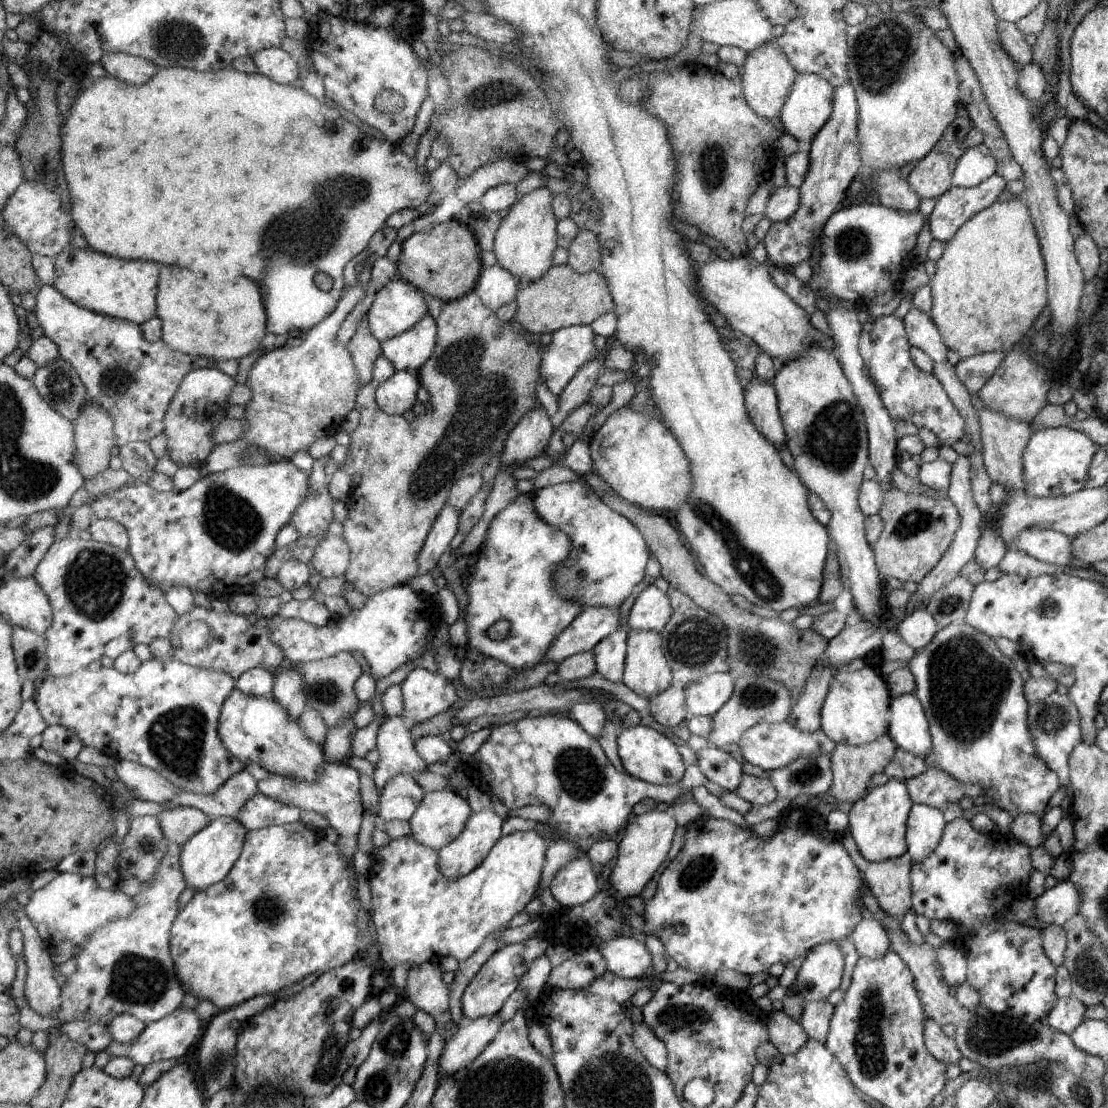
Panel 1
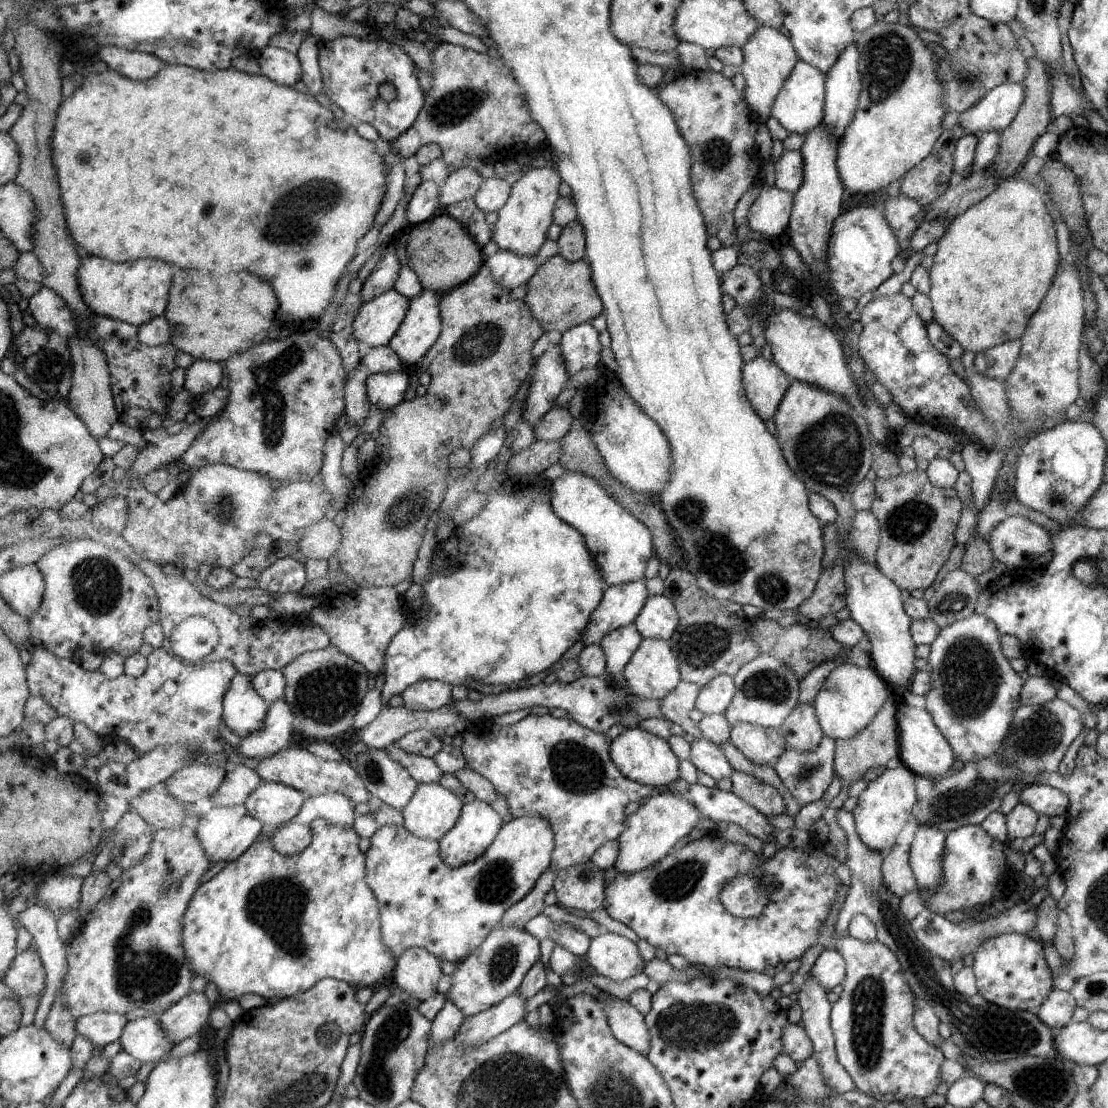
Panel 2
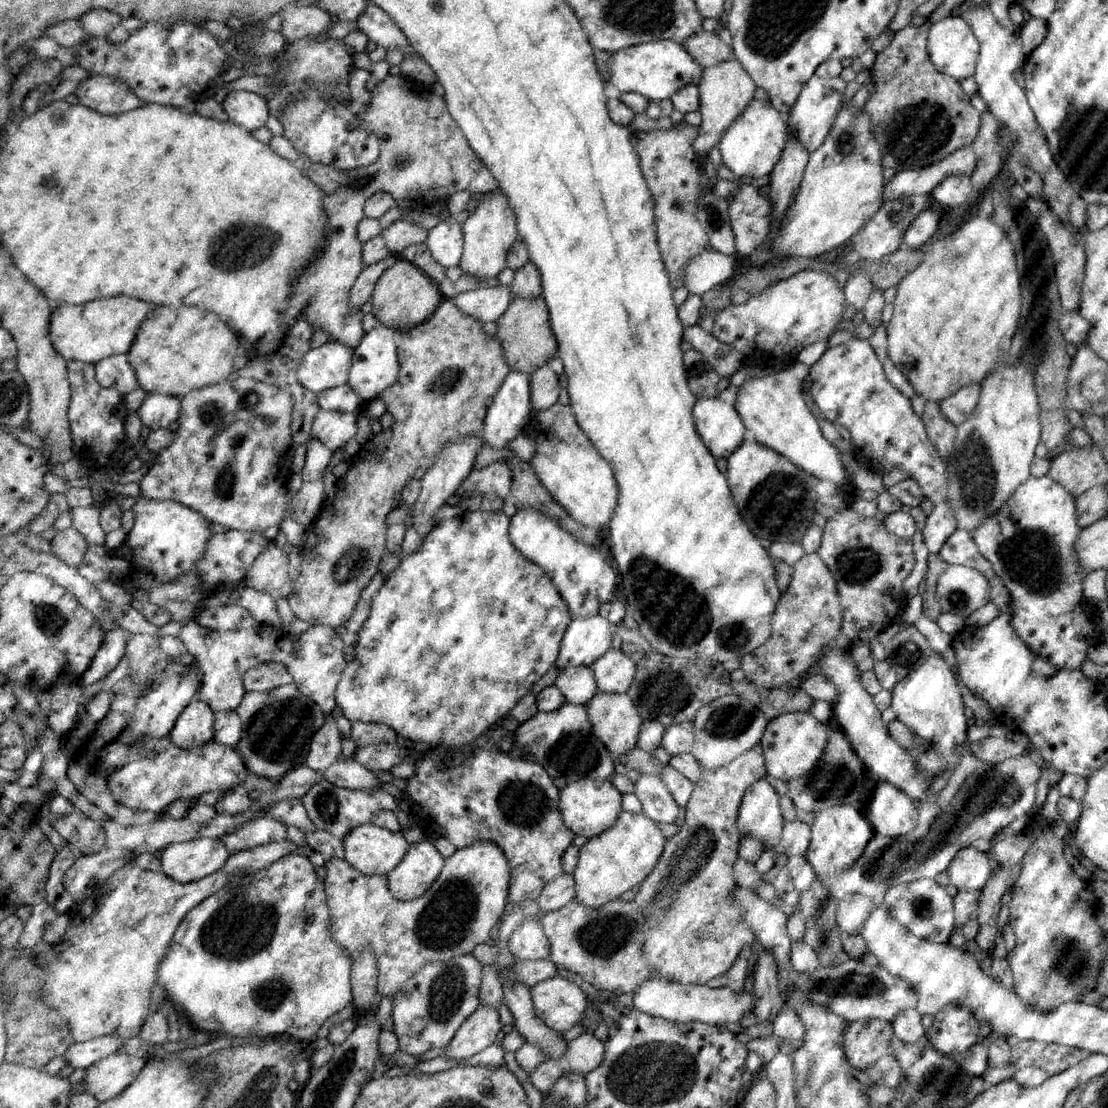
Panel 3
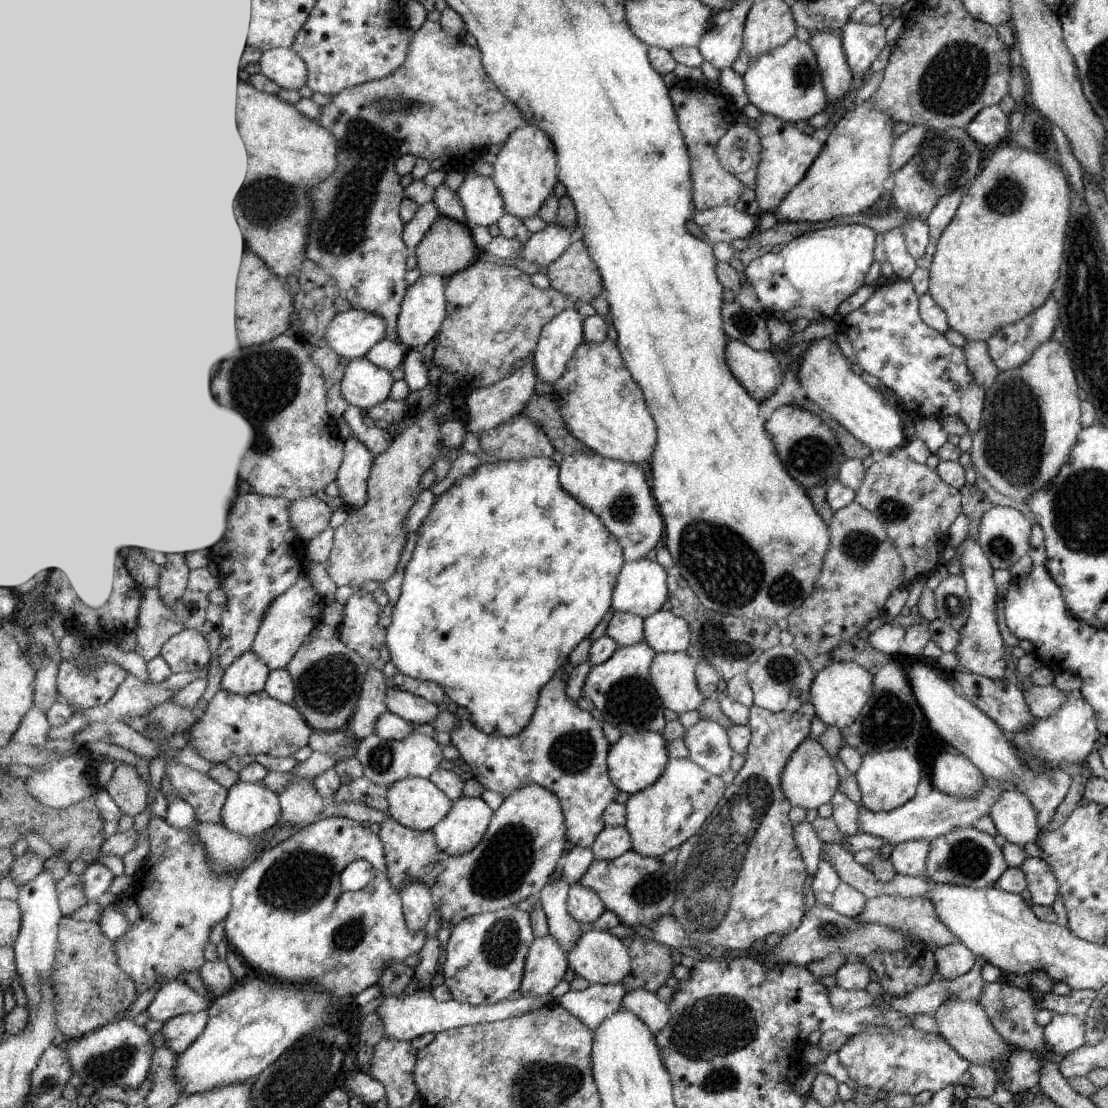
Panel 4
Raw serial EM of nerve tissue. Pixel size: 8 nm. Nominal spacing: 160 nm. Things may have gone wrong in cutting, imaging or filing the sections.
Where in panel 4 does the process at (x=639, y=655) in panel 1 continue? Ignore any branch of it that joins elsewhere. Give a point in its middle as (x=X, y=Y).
(x=673, y=674)

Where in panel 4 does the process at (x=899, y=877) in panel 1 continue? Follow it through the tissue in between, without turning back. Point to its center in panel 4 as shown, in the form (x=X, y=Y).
(x=909, y=859)

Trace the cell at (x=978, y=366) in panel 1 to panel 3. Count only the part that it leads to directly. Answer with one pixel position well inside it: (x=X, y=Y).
(x=956, y=409)

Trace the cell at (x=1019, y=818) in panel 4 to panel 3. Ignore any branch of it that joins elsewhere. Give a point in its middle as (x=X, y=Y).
(x=969, y=870)

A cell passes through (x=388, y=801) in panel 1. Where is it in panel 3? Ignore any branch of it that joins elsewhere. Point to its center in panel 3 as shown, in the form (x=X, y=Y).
(x=332, y=808)

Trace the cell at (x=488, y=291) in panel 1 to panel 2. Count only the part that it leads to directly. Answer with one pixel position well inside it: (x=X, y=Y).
(x=511, y=270)

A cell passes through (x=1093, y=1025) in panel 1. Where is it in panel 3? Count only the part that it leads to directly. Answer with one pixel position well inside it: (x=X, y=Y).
(x=1007, y=1102)

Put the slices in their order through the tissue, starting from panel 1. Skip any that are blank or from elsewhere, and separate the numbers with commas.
1, 2, 3, 4

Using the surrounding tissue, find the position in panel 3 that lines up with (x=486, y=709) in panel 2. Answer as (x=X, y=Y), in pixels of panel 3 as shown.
(x=437, y=753)

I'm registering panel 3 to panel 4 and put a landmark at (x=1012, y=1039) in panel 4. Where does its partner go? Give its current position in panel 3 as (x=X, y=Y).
(x=958, y=1091)

